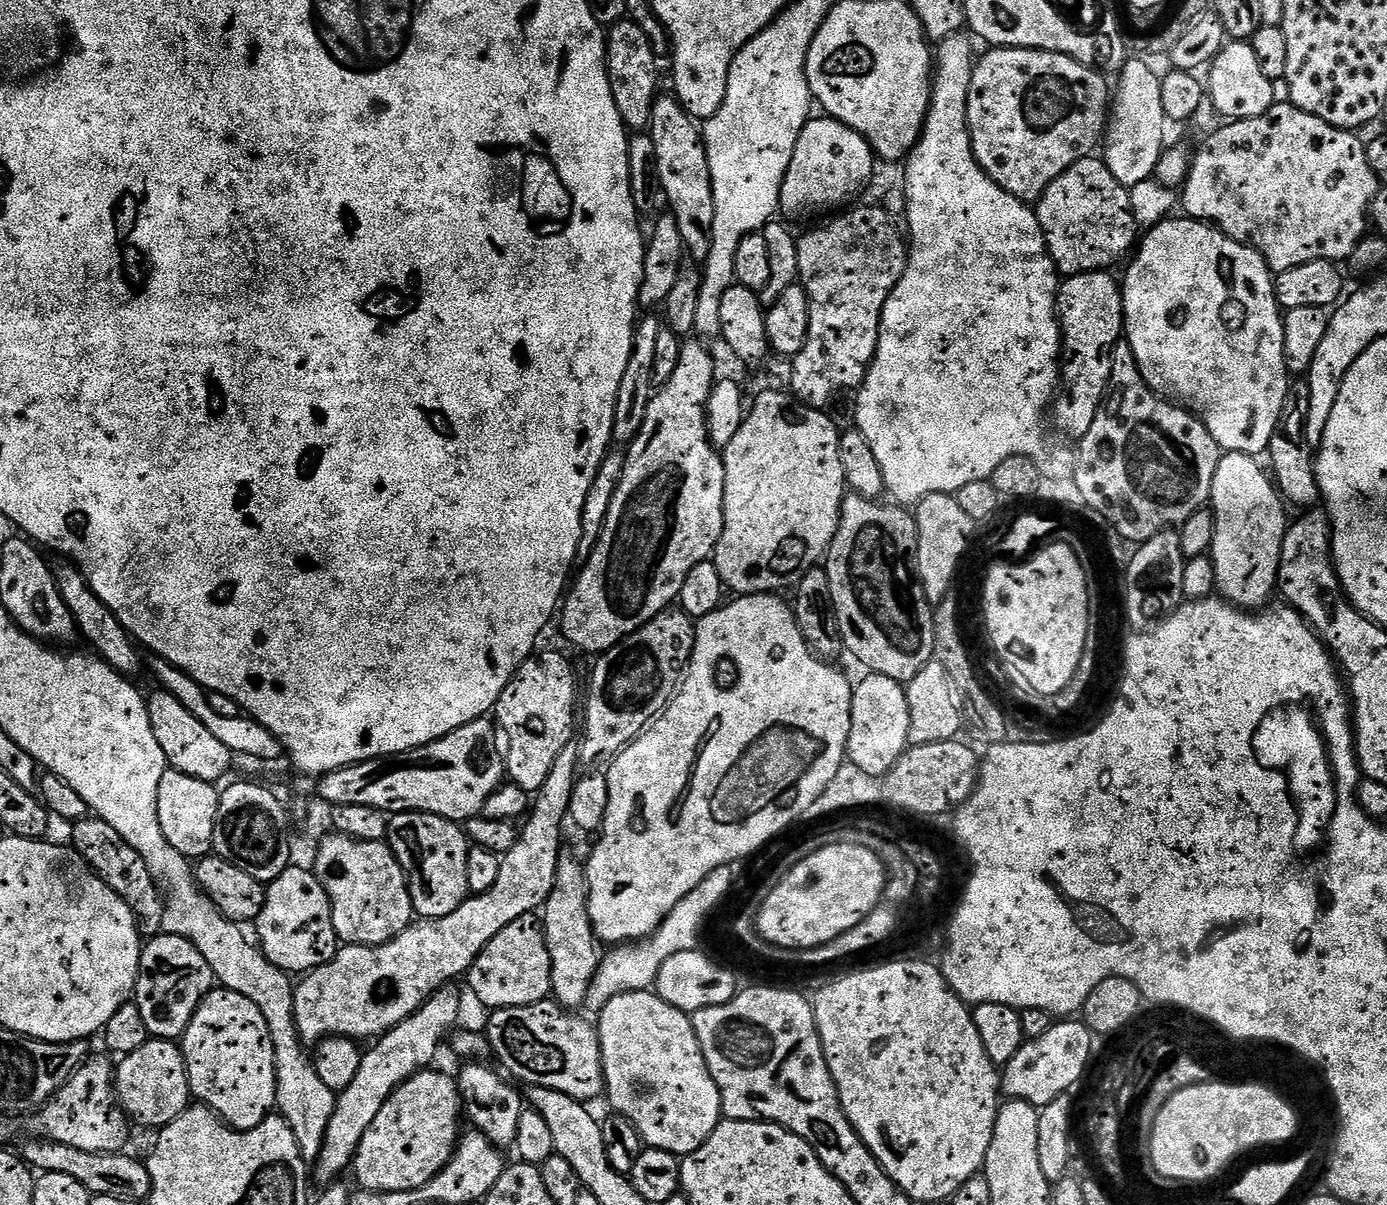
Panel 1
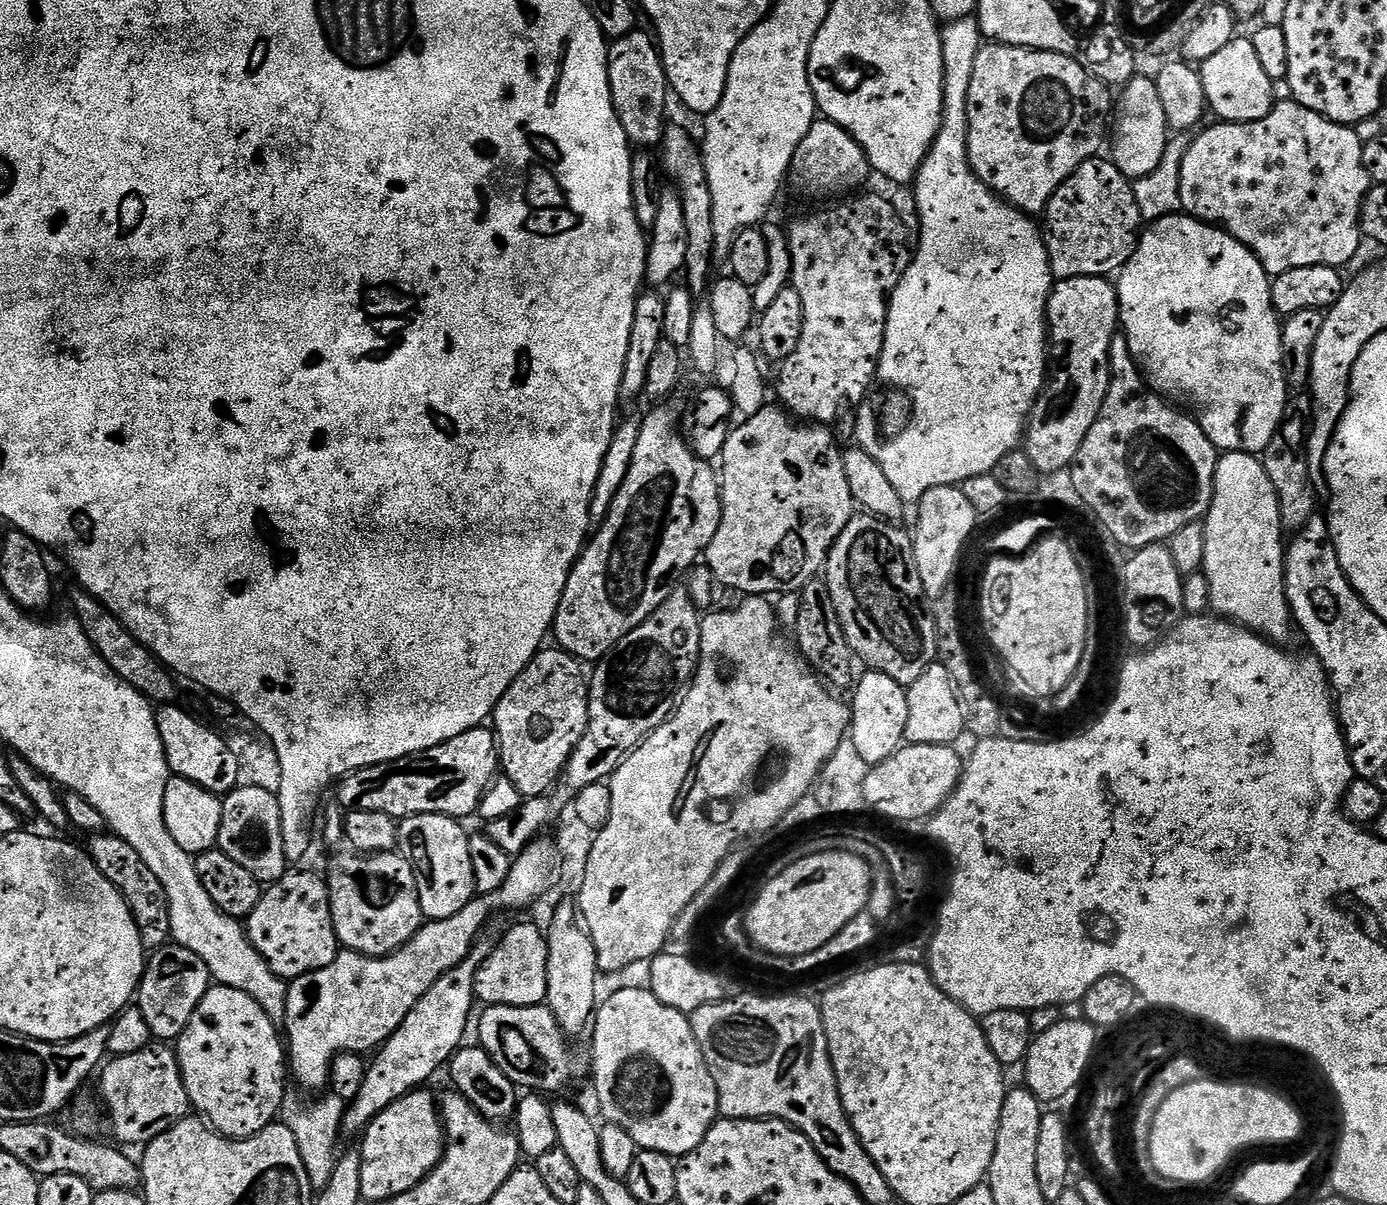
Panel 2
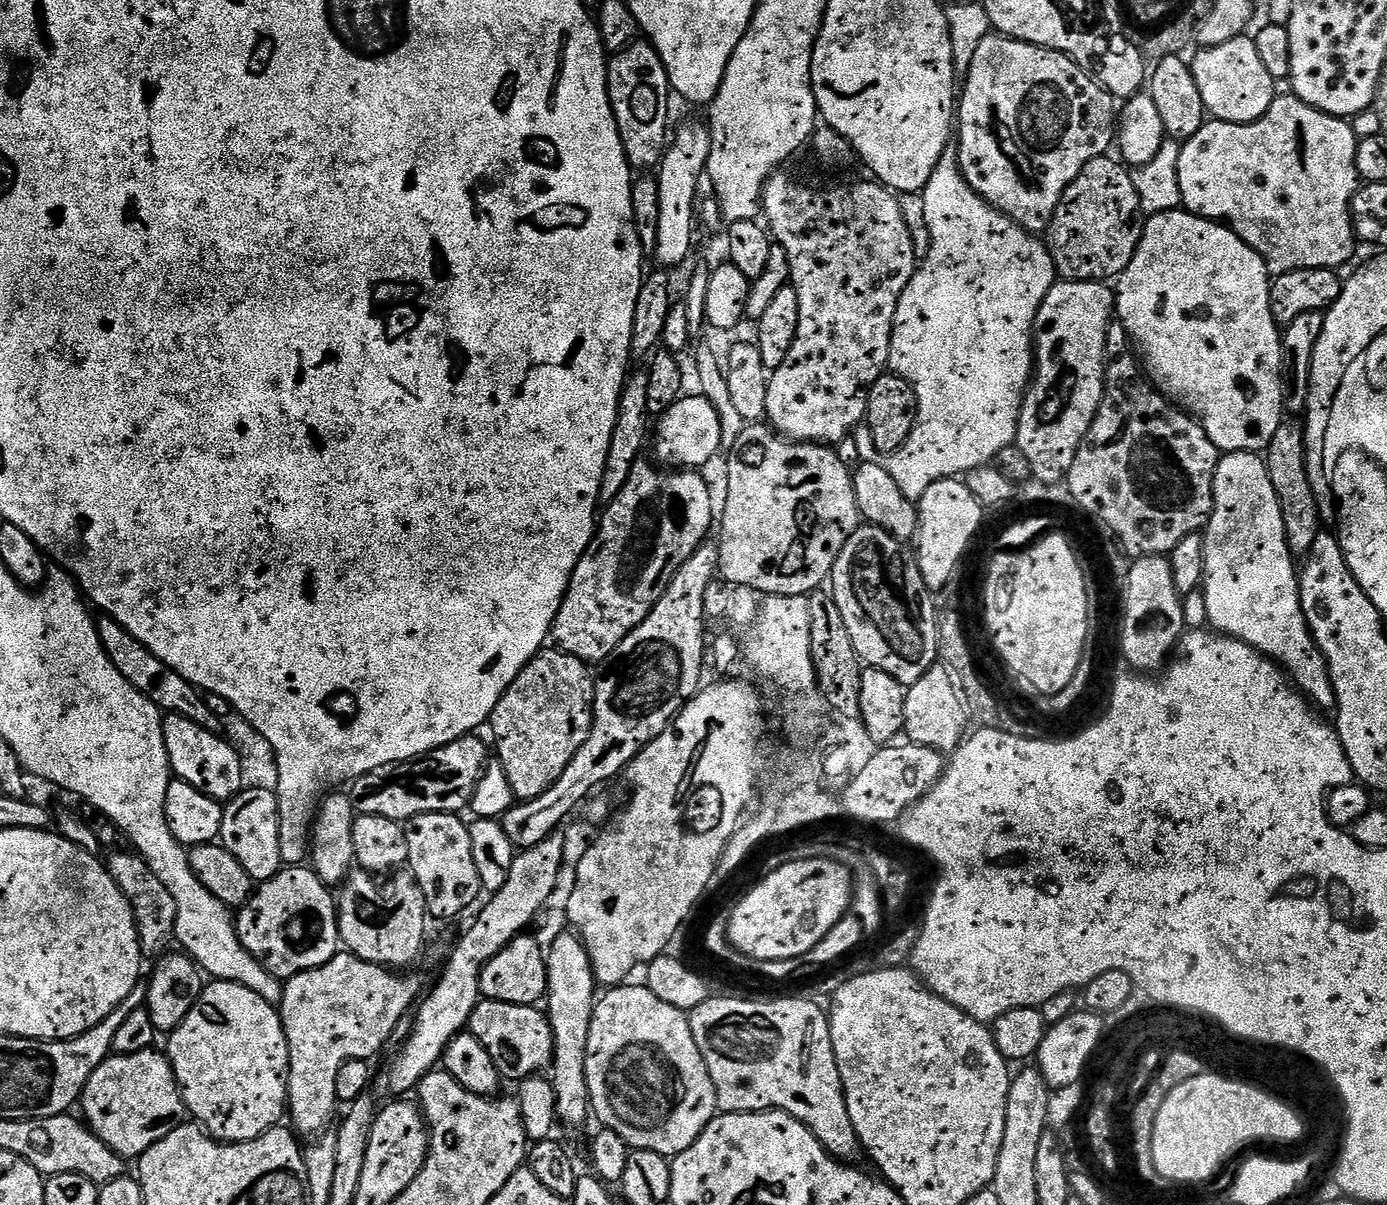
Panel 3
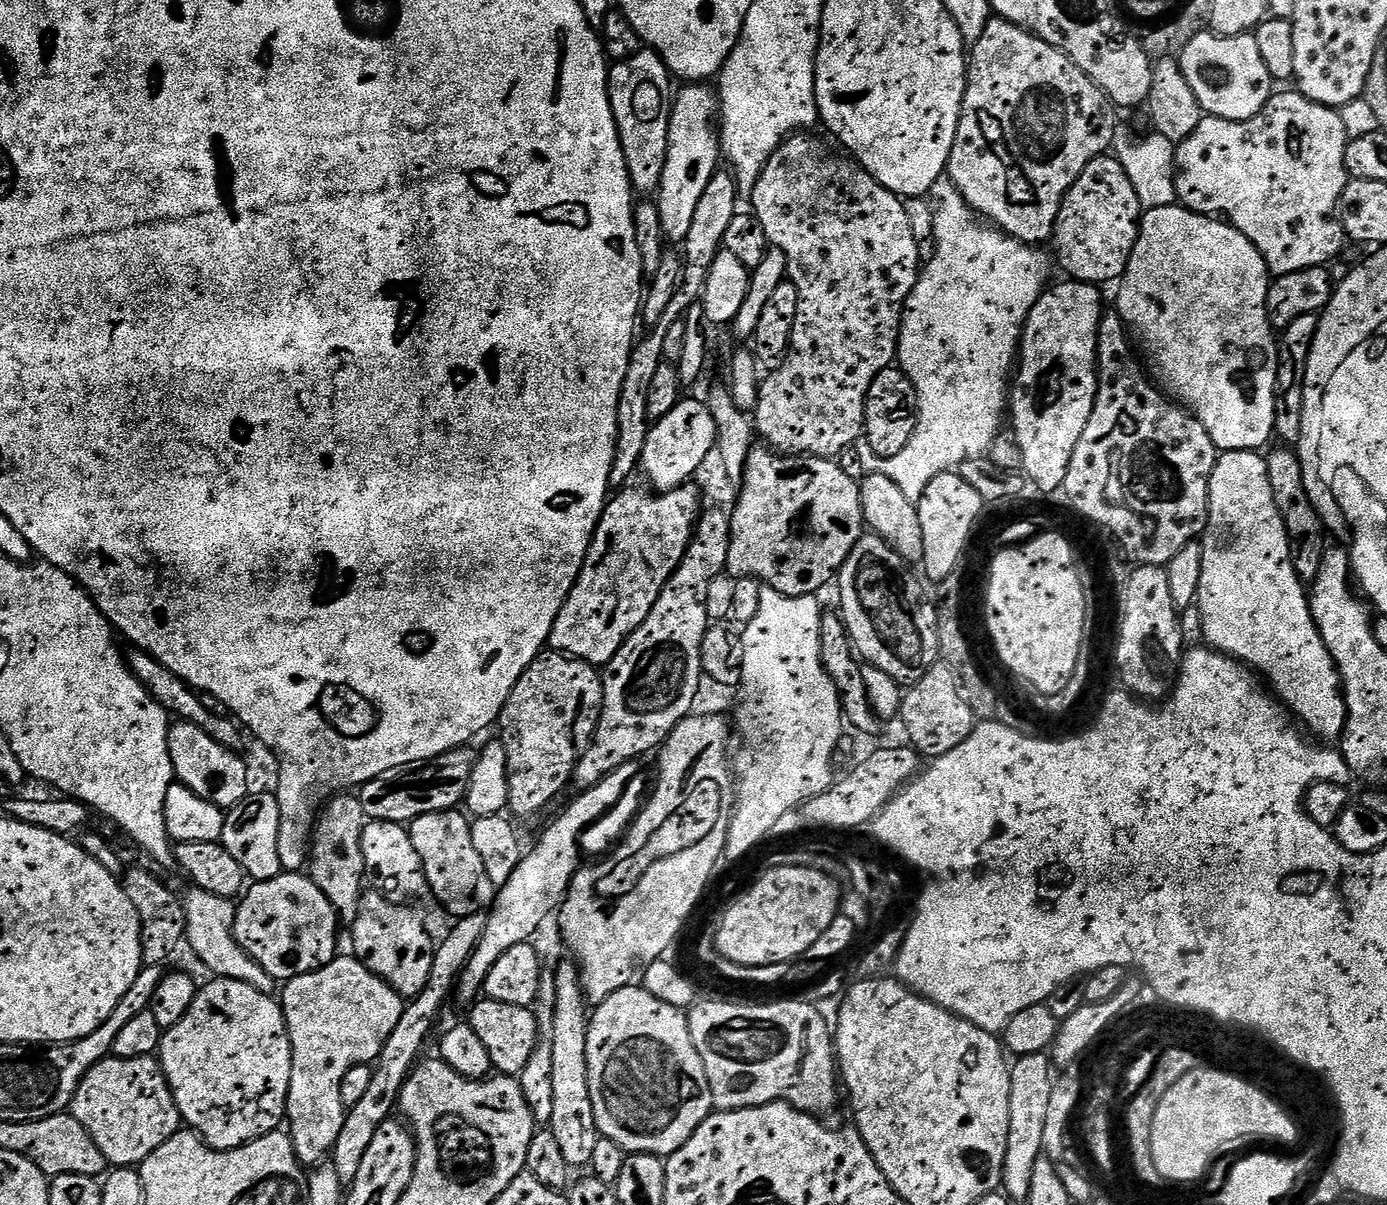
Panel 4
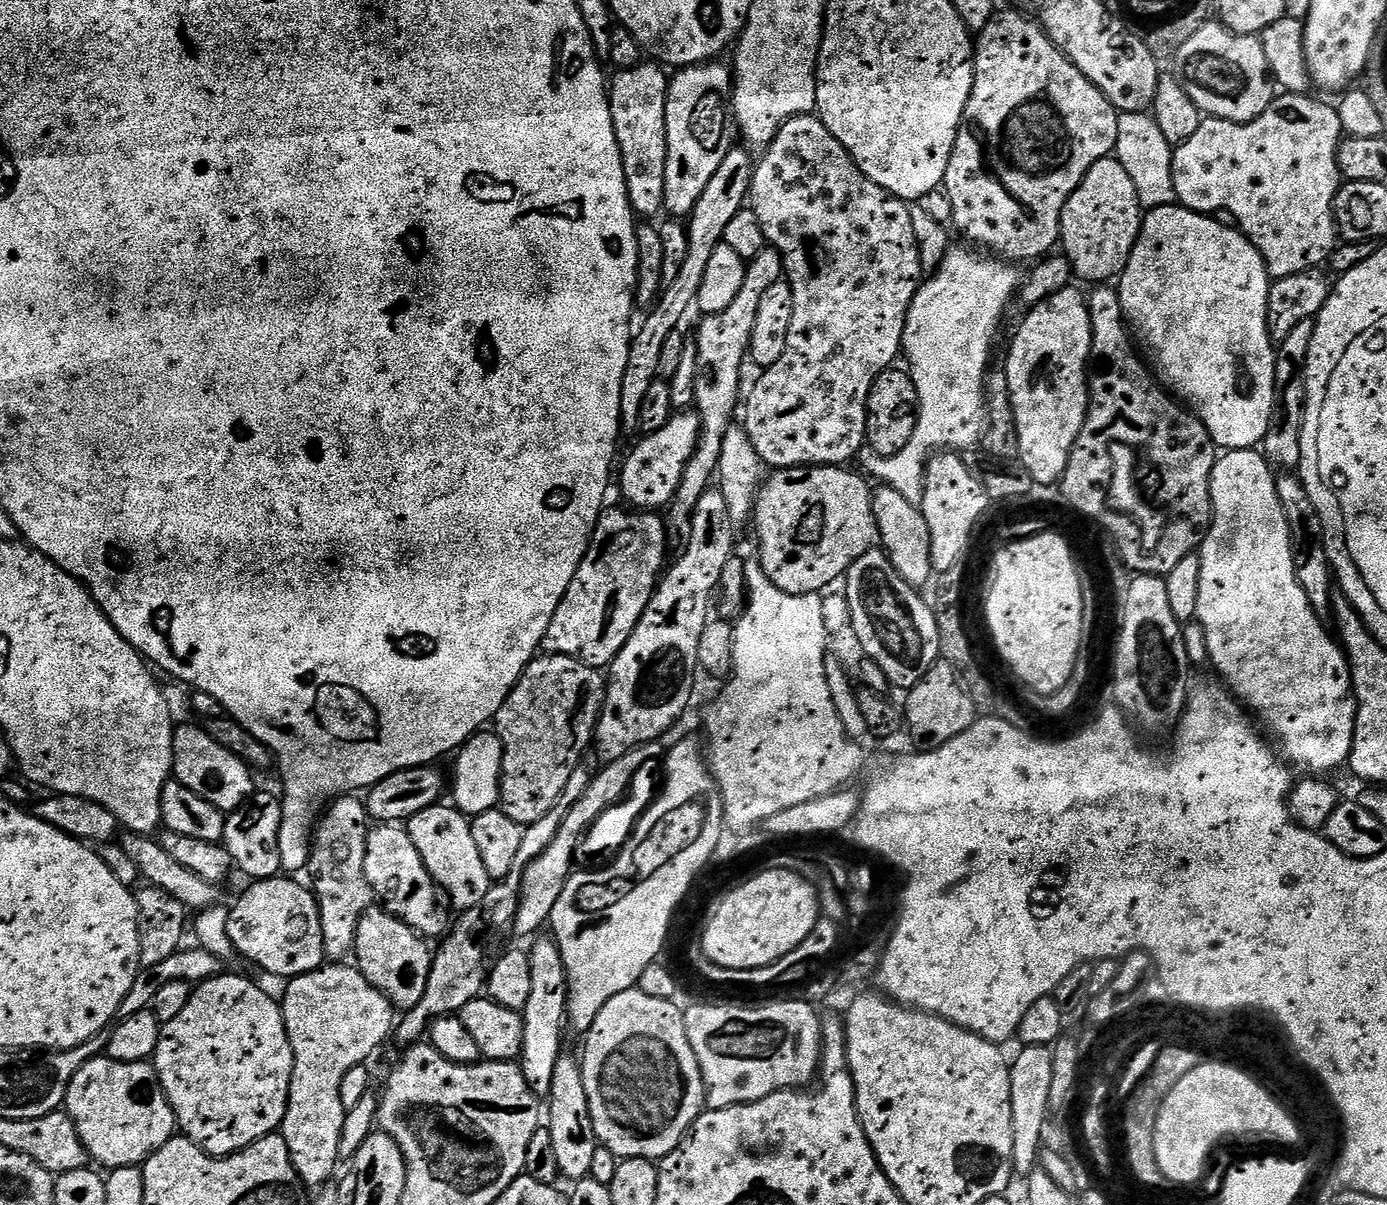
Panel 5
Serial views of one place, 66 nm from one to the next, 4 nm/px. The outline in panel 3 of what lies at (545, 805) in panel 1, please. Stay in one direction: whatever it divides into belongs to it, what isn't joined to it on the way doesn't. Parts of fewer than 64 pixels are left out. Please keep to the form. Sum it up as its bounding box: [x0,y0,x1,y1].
[278,950,420,1138]

